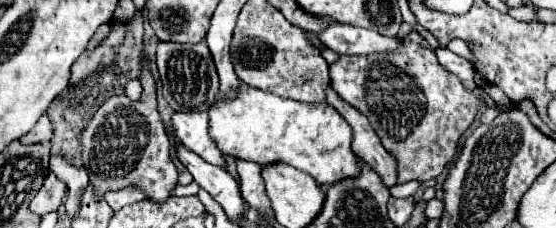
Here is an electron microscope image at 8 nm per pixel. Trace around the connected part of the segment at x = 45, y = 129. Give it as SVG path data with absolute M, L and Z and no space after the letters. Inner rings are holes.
M44 114L38 122L36 122L36 126L28 132L28 134L24 134L22 136L22 142L24 144L34 144L34 142L50 142L50 138L52 138L52 122L50 122L50 118Z

